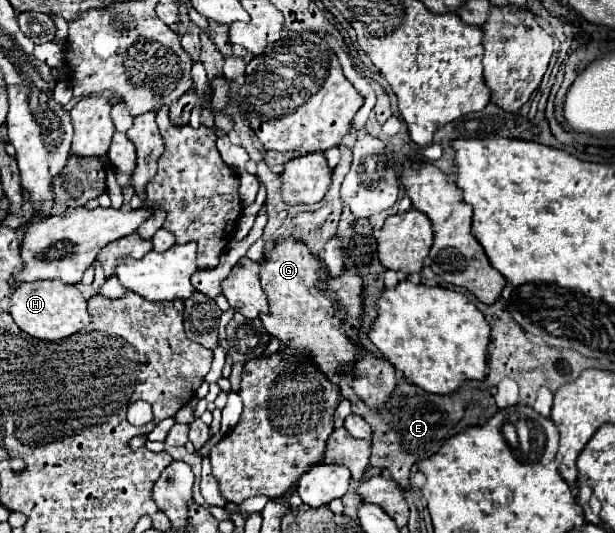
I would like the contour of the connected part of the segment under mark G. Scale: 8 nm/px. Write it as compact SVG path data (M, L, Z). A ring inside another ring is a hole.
M286 238L274 242L270 254L260 262L260 282L270 304L268 314L260 314L260 320L266 332L280 340L280 348L290 350L288 356L310 354L326 378L354 372L352 364L362 352L358 330L364 312L364 280L356 272L344 270L334 278L324 260L314 256L302 240Z

